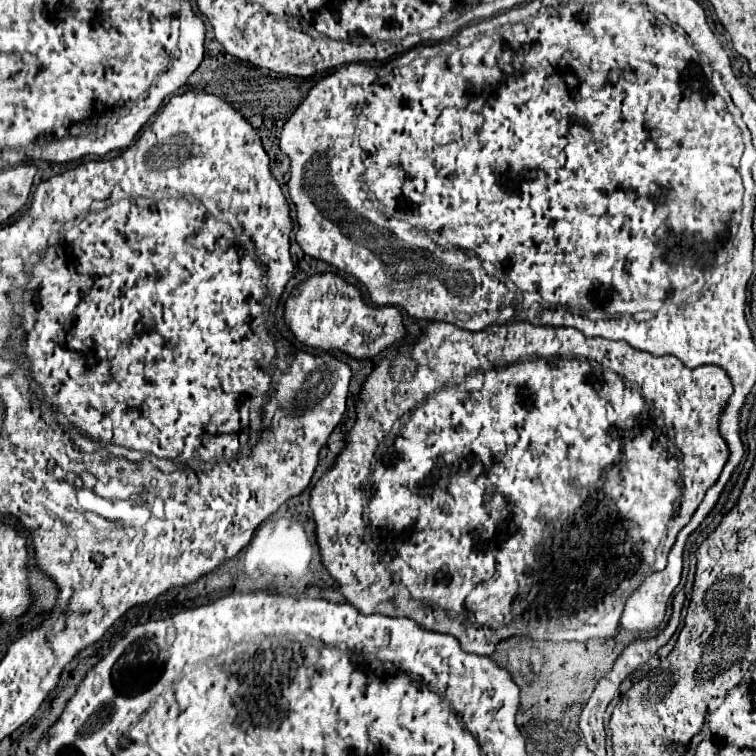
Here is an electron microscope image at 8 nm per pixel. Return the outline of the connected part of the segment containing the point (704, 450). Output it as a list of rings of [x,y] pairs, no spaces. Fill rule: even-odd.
[[[428,322],[424,334],[412,346],[410,344],[400,346],[394,358],[390,360],[390,364],[378,364],[372,370],[372,374],[366,378],[364,388],[360,390],[356,398],[356,422],[344,436],[346,446],[334,460],[332,468],[324,472],[322,478],[310,490],[310,508],[312,508],[312,518],[316,522],[314,536],[320,548],[322,564],[330,572],[330,576],[340,584],[342,596],[352,606],[356,606],[358,612],[384,614],[392,618],[396,616],[412,618],[426,630],[452,634],[460,642],[464,652],[472,652],[478,656],[490,656],[496,650],[498,642],[512,638],[512,636],[524,636],[530,640],[546,640],[546,642],[586,642],[590,638],[610,640],[616,634],[618,620],[594,620],[594,618],[602,614],[606,616],[622,614],[624,604],[626,604],[624,598],[628,598],[630,592],[640,588],[646,576],[666,568],[664,548],[666,552],[670,550],[678,532],[690,522],[706,490],[718,480],[724,464],[728,462],[730,452],[728,452],[726,440],[720,434],[720,412],[726,408],[732,392],[734,392],[732,382],[720,366],[700,366],[700,368],[690,370],[672,356],[656,358],[656,356],[648,356],[648,352],[636,354],[636,350],[630,344],[612,342],[606,338],[586,338],[576,328],[566,328],[566,326],[552,328],[552,326],[536,326],[530,322],[508,322],[500,326],[494,324],[494,328],[488,326],[480,332],[468,332],[468,330],[456,328],[454,324]],[[678,448],[682,452],[682,466],[684,466],[682,488],[680,488]],[[364,490],[368,498],[368,520],[370,520],[368,536],[370,536],[374,552],[384,556],[384,562],[388,564],[390,570],[380,562],[380,558],[374,552],[370,552],[370,548],[362,540],[362,532],[366,528]],[[678,500],[682,500],[682,504],[676,512]],[[434,502],[438,502],[438,508],[442,514],[434,514]],[[560,508],[586,508],[586,538],[584,534],[582,536],[576,534],[578,548],[574,546],[576,542],[574,536],[570,538],[570,542],[566,542],[566,538],[562,540],[562,536],[554,538],[562,530]],[[618,520],[620,520],[620,528],[628,532],[626,536],[628,540],[624,540],[624,536],[612,534],[612,528],[614,524],[618,524]],[[590,554],[596,554],[596,562],[598,562],[592,568],[594,572],[588,572],[584,576],[584,568],[582,568],[580,572],[582,576],[568,580],[568,566],[586,564],[586,558]],[[390,572],[398,576],[400,582],[408,590],[402,588],[400,584],[394,584]]]

